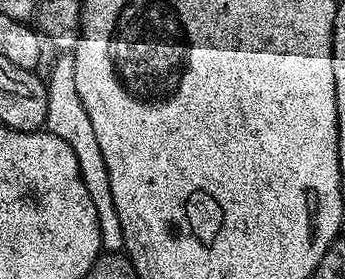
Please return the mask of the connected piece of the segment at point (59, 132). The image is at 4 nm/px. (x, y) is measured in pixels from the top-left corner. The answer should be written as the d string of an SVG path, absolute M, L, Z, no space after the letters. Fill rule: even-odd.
M61 56L47 77L49 100L47 102L48 119L78 118L78 122L53 122L47 126L48 133L59 136L59 140L67 140L71 144L71 152L75 152L75 160L79 160L79 170L83 176L83 184L87 184L87 192L91 196L91 204L95 204L95 212L99 216L99 236L102 251L120 254L125 249L123 240L123 224L119 224L119 212L115 212L115 199L111 197L111 180L107 180L107 164L103 160L103 152L99 152L99 140L95 140L95 128L84 121L87 108L83 108L83 100L79 100L79 88L75 86L75 61L72 57Z

